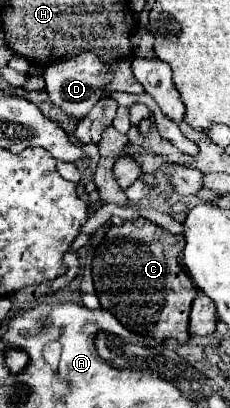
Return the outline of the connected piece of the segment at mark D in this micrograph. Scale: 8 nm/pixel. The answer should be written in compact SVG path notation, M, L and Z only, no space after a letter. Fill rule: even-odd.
M83 51L67 61L57 61L55 65L47 67L47 93L63 113L71 117L87 117L93 105L111 91L127 91L127 93L143 93L143 85L131 73L131 61L117 61L113 65L105 65L99 61L95 53Z

